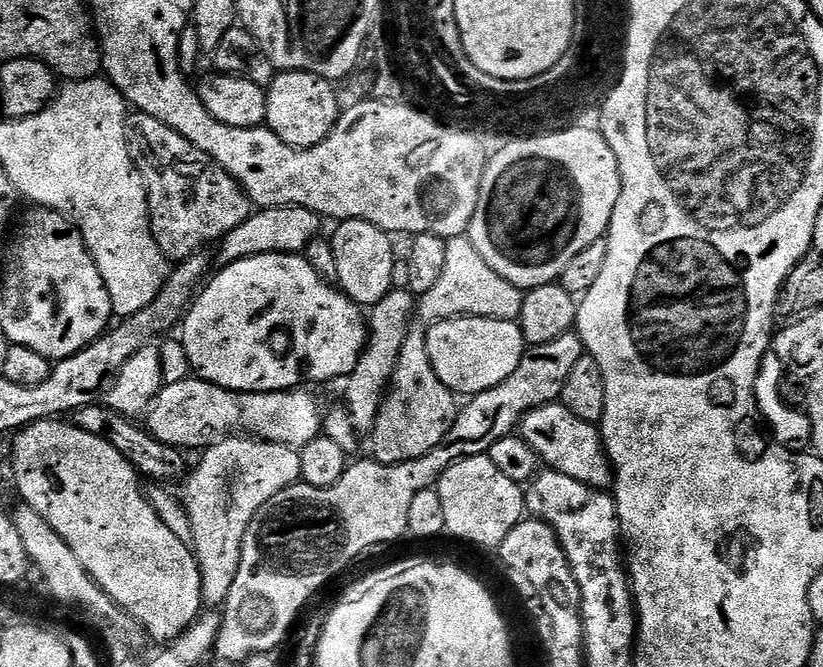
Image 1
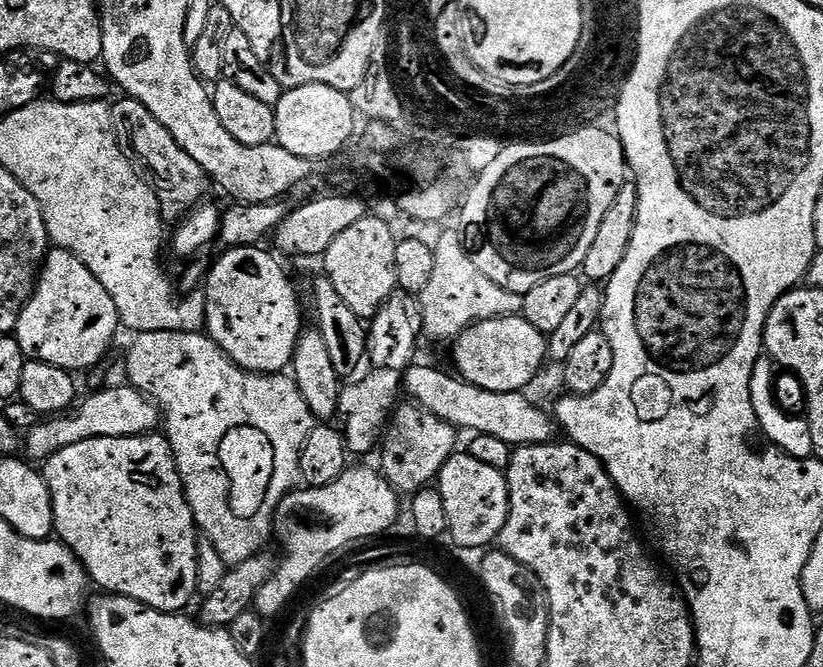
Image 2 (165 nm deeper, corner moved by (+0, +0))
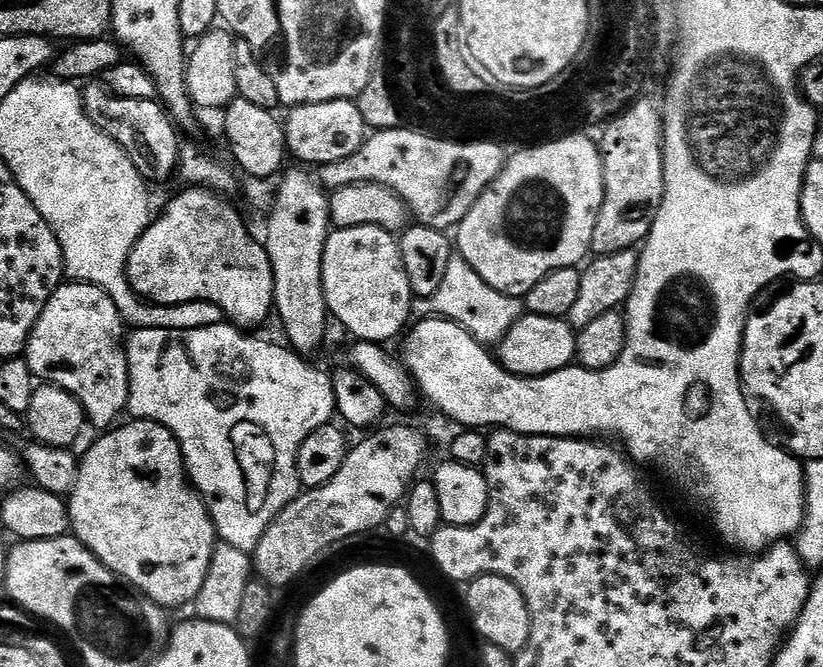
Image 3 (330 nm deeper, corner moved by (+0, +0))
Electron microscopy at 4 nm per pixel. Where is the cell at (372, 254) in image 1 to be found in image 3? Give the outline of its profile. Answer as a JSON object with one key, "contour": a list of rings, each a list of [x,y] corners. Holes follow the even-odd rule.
{"contour":[[[378,226],[336,228],[329,232],[326,250],[322,254],[322,286],[331,319],[335,323],[337,320],[350,335],[356,336],[352,338],[357,341],[369,340],[371,344],[387,345],[388,340],[394,339],[396,335],[399,337],[413,319],[414,297],[410,278],[406,278],[406,266],[402,266],[400,241],[393,233],[382,230]]]}

